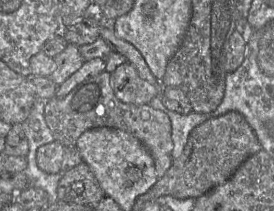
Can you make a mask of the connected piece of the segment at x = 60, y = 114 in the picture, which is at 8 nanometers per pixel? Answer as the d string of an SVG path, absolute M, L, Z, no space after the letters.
M105 70L84 80L65 97L54 97L45 102L46 124L55 140L65 147L75 147L78 138L88 130L99 127L115 128L131 133L148 149L158 179L163 177L172 164L173 141L167 114L148 104L134 105L118 100L111 86L111 74Z

